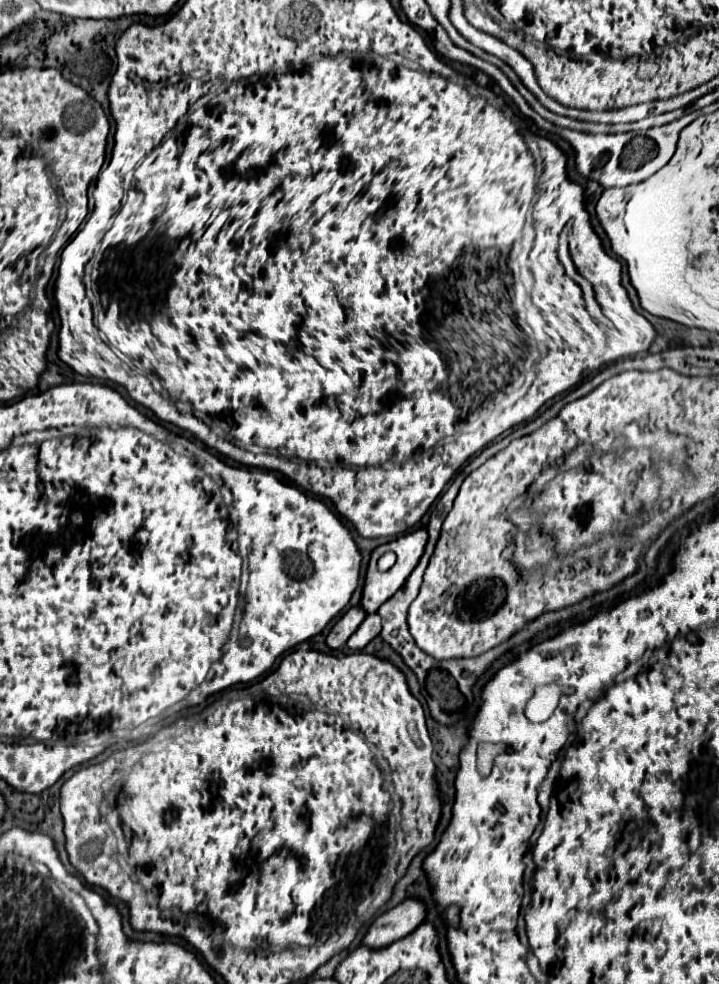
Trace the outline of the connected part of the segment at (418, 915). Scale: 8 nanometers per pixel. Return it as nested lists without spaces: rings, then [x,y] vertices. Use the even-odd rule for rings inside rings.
[[[407,898],[401,904],[377,916],[373,924],[367,928],[367,934],[363,936],[361,944],[373,950],[385,948],[395,940],[409,936],[423,922],[423,918],[425,918],[425,904],[415,898]]]

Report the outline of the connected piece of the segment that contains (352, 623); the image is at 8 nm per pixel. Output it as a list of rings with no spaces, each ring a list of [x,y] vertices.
[[[349,608],[343,614],[343,618],[331,628],[331,632],[327,636],[327,646],[331,650],[339,650],[341,646],[345,646],[345,642],[357,630],[357,626],[363,622],[363,618],[365,618],[363,608]]]

